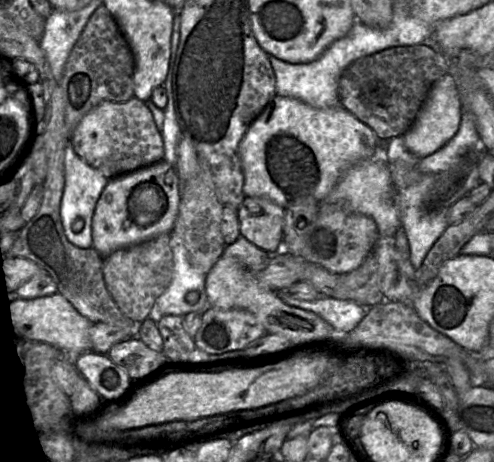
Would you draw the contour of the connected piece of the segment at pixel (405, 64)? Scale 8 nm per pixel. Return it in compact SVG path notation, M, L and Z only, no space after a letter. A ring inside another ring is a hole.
M433 36L421 44L393 47L365 56L342 72L338 82L340 105L370 127L378 140L403 136L415 121L433 84L450 72L450 65L451 60L442 53Z

